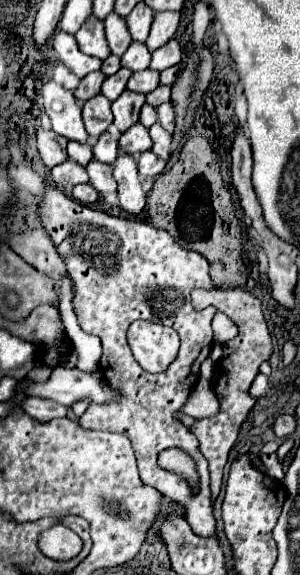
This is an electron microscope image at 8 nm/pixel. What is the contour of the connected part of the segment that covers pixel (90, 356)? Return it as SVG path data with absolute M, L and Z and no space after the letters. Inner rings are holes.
M64 278L62 283L62 300L60 301L58 310L60 310L62 322L66 326L68 338L72 342L72 348L80 356L78 368L86 370L86 372L98 370L98 362L102 358L102 342L96 340L96 336L90 336L84 330L80 330L78 318L76 318L76 314L72 310L71 286L67 278Z

